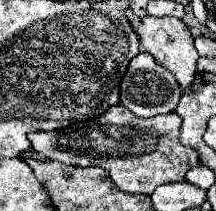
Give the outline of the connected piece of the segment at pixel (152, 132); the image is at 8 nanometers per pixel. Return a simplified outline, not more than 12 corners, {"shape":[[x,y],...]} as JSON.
{"shape":[[126,106],[30,132],[32,150],[100,166],[128,194],[182,182],[198,166],[176,112]]}

